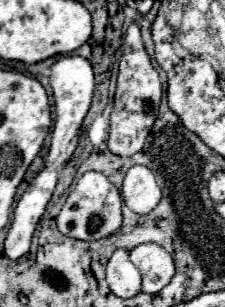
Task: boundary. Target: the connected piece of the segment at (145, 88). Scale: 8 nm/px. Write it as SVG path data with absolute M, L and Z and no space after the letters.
M130 24L122 44L122 60L118 74L118 88L114 94L114 106L110 114L110 138L108 148L118 156L132 156L142 150L146 136L152 130L154 120L158 118L158 106L162 98L160 76L150 64L150 56L144 50L144 42L140 36L138 24Z

